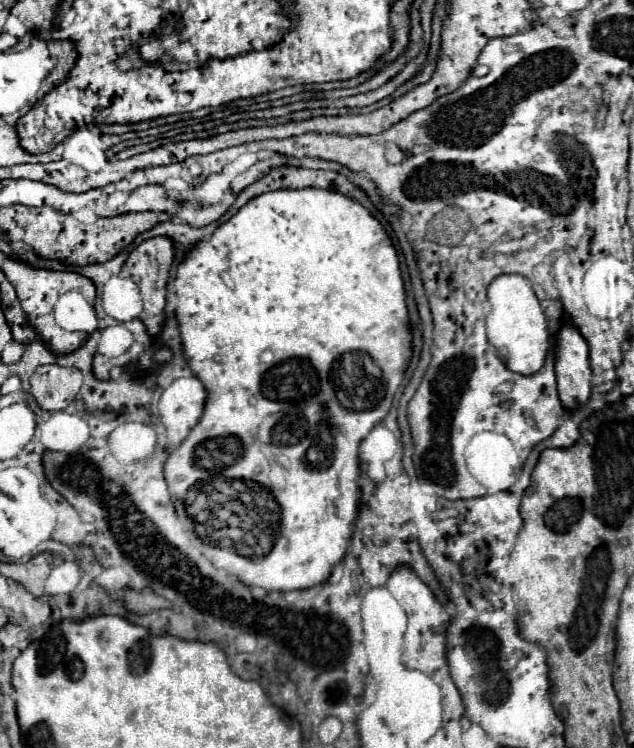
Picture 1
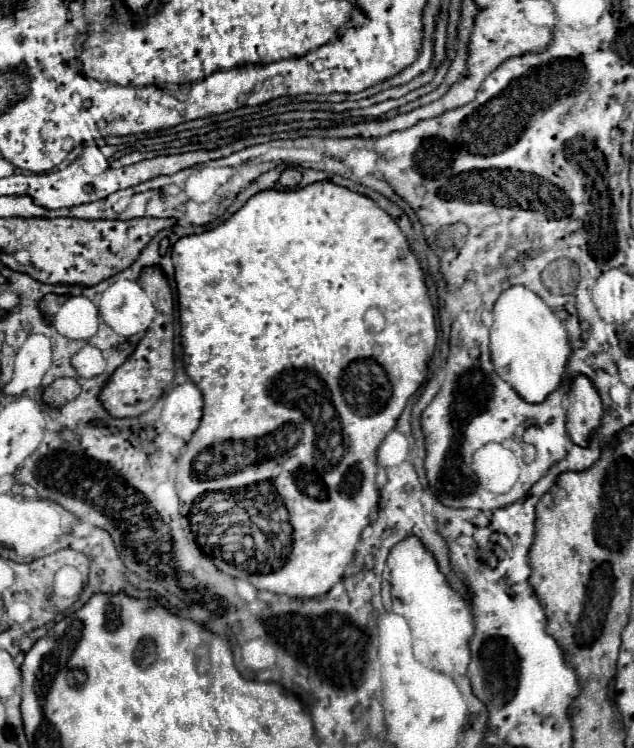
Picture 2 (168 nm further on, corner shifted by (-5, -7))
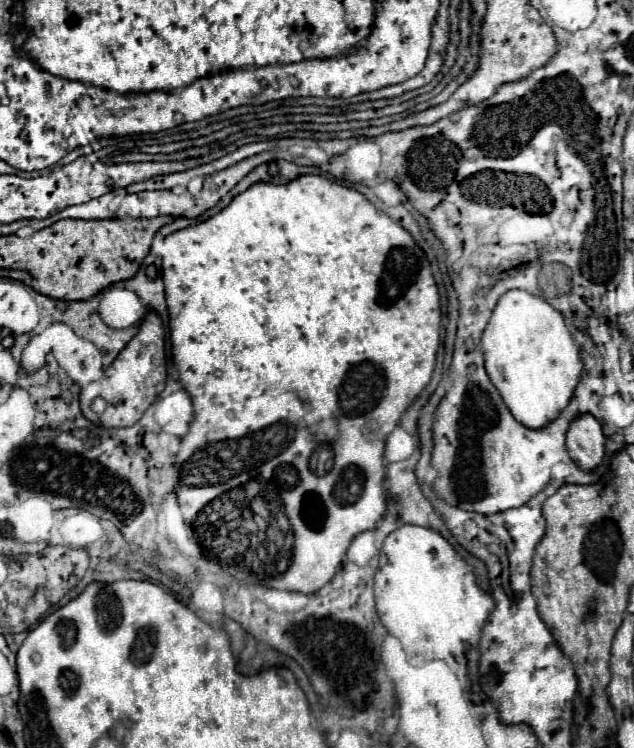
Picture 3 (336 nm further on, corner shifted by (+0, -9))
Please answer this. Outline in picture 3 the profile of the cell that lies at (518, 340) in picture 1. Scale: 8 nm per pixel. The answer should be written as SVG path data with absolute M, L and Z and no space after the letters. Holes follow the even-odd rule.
M507 291L497 301L483 331L485 371L511 415L527 429L543 429L569 405L581 381L583 363L563 315L545 299L527 291Z

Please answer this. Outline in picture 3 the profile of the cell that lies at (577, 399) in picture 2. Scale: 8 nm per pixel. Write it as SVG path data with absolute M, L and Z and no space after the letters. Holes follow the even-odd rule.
M585 413L571 423L571 429L567 431L567 451L583 471L593 471L603 463L605 437L595 417Z

